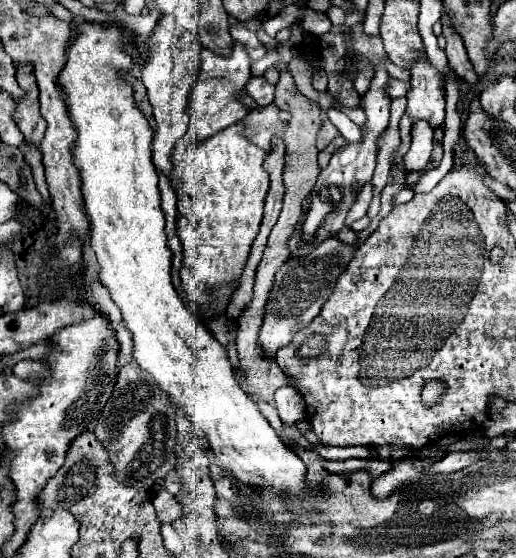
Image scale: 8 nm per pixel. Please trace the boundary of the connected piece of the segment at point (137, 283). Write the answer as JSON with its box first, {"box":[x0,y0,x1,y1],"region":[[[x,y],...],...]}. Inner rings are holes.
{"box":[57,20,311,516],"region":[[[81,20],[81,22],[75,22],[75,28],[71,32],[71,40],[65,48],[65,66],[61,68],[59,76],[57,76],[57,84],[65,96],[65,104],[67,104],[67,112],[69,112],[69,118],[71,118],[71,124],[77,132],[77,138],[73,142],[73,164],[77,166],[79,170],[79,178],[81,178],[81,192],[83,192],[83,200],[85,200],[85,212],[89,216],[89,222],[91,222],[91,248],[97,256],[97,262],[99,262],[99,282],[109,288],[111,292],[111,298],[115,300],[115,304],[121,308],[123,312],[123,320],[127,324],[127,328],[131,330],[133,334],[133,342],[135,342],[135,352],[133,352],[133,358],[135,362],[147,370],[149,374],[153,374],[153,378],[157,380],[157,384],[161,386],[163,392],[169,394],[169,400],[181,408],[187,416],[191,416],[193,424],[197,430],[201,430],[211,446],[211,452],[215,456],[215,460],[223,466],[229,468],[229,472],[245,486],[253,488],[253,490],[267,490],[271,492],[277,500],[285,500],[289,502],[289,508],[293,508],[295,514],[301,514],[301,516],[309,516],[311,512],[307,510],[307,502],[311,498],[311,490],[309,490],[309,484],[305,480],[305,464],[303,460],[293,454],[277,436],[277,432],[271,428],[271,424],[261,416],[259,408],[253,404],[253,400],[249,400],[249,396],[239,388],[239,384],[235,382],[233,378],[233,366],[229,364],[227,360],[227,352],[225,348],[215,340],[215,336],[209,332],[209,328],[205,324],[199,322],[199,318],[193,314],[193,310],[177,296],[173,284],[171,284],[171,252],[167,248],[167,234],[165,234],[165,212],[161,208],[161,194],[157,190],[157,172],[153,172],[153,162],[151,162],[151,140],[153,140],[153,130],[151,130],[151,124],[147,120],[147,116],[143,114],[143,110],[139,108],[137,100],[135,100],[135,88],[131,86],[129,80],[125,80],[121,74],[131,74],[135,70],[135,58],[131,52],[127,52],[127,44],[133,44],[131,42],[131,36],[121,32],[119,26],[111,26],[111,24],[99,24],[99,22],[89,22],[89,20]]]}

